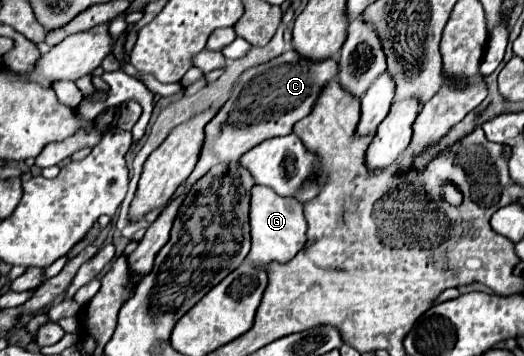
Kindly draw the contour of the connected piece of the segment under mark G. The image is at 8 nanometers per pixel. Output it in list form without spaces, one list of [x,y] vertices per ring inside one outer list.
[[[254,185],[250,189],[250,235],[252,235],[252,249],[248,259],[254,263],[258,259],[260,265],[270,261],[286,263],[292,259],[306,243],[306,221],[302,215],[302,203],[292,197],[276,195],[270,187]]]

